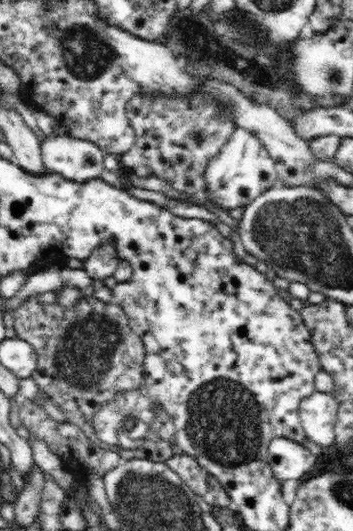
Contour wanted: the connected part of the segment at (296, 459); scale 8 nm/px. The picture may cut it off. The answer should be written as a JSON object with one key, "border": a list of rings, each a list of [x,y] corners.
{"border":[[[273,438],[268,454],[273,475],[280,484],[301,479],[311,472],[317,459],[306,447],[288,438]]]}

